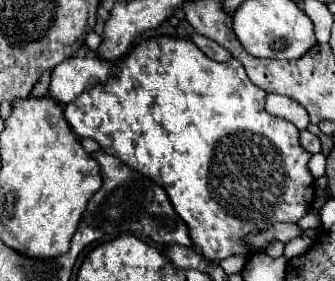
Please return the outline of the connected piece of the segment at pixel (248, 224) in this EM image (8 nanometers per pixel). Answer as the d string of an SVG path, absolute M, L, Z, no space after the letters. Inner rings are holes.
M155 36L155 38L147 38L143 42L139 42L119 64L117 68L113 68L113 76L109 78L109 82L95 86L87 92L83 92L79 98L75 98L75 102L65 104L65 118L69 122L69 126L73 128L73 132L81 138L93 138L95 142L99 142L99 146L107 152L113 154L117 158L121 158L127 166L131 166L133 170L145 174L147 178L151 178L153 182L157 182L159 186L165 188L175 212L181 216L181 220L187 224L189 228L189 236L193 240L193 244L201 250L201 254L213 262L217 260L225 260L233 254L239 256L251 256L253 250L247 244L247 236L253 232L263 232L267 230L271 224L269 220L299 220L303 218L309 208L311 202L315 198L315 178L309 172L309 160L311 154L301 146L299 142L299 130L277 116L271 116L265 112L265 90L261 90L259 86L255 86L239 60L229 60L229 62L215 62L211 58L207 58L193 42L189 40L181 40L181 38L171 38L171 36Z

